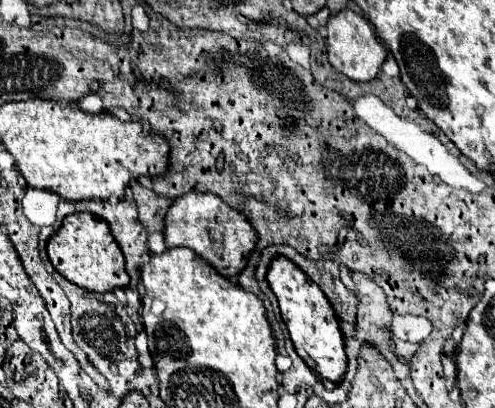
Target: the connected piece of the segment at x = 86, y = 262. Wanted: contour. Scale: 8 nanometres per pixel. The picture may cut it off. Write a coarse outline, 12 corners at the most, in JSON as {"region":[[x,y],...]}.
{"region":[[73,213],[47,243],[53,267],[93,293],[127,287],[109,225]]}

